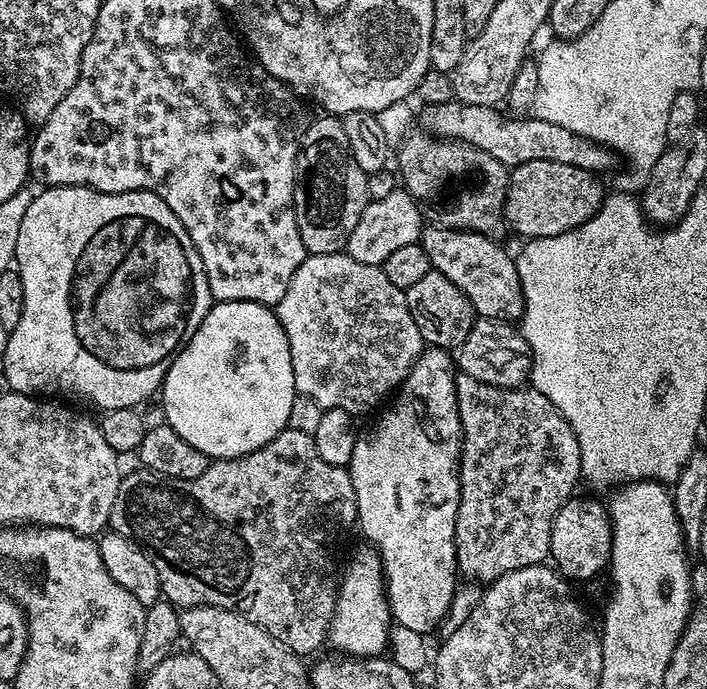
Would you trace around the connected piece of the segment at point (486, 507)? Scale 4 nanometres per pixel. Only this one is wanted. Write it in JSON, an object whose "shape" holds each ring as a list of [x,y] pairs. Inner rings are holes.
{"shape":[[[457,371],[456,373],[456,401],[458,402],[458,414],[464,431],[464,441],[460,444],[460,501],[458,502],[458,514],[456,515],[456,567],[461,577],[472,582],[491,582],[497,580],[502,574],[522,570],[526,566],[545,563],[550,556],[550,542],[552,541],[552,523],[562,510],[567,500],[573,499],[576,483],[581,483],[580,474],[580,447],[578,438],[566,422],[566,418],[546,398],[546,394],[536,391],[531,386],[519,388],[499,388],[490,386],[486,382],[478,382],[470,378],[470,374]]]}

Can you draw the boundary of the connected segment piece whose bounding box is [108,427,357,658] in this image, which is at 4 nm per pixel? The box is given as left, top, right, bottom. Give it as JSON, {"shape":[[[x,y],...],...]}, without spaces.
{"shape":[[[286,427],[280,431],[266,446],[254,450],[245,456],[229,460],[212,460],[208,469],[193,480],[175,480],[169,476],[159,476],[157,472],[149,472],[147,468],[137,467],[137,472],[121,475],[118,486],[118,498],[114,498],[114,510],[110,510],[108,523],[111,531],[122,534],[122,538],[130,538],[154,562],[158,570],[161,593],[171,603],[181,609],[193,608],[199,604],[209,604],[215,608],[225,608],[245,616],[250,622],[265,628],[275,640],[301,658],[308,658],[311,652],[325,647],[328,639],[328,627],[336,609],[338,591],[338,568],[336,572],[336,556],[332,547],[336,544],[340,532],[357,523],[356,491],[352,481],[352,473],[347,467],[330,466],[330,462],[322,462],[318,455],[318,446],[314,446],[314,438],[310,433]]]}

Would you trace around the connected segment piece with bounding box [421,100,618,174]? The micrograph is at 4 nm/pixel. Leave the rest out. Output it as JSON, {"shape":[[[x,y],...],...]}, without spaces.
{"shape":[[[457,100],[429,105],[422,110],[421,125],[430,134],[439,138],[465,141],[468,145],[474,145],[497,158],[507,168],[516,167],[529,160],[550,160],[603,174],[602,172],[610,171],[616,160],[618,161],[617,153],[613,149],[535,116],[505,120],[496,108],[470,106]]]}

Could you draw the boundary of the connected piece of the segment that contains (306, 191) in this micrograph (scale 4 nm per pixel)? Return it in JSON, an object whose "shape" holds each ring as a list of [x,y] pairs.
{"shape":[[[332,114],[321,115],[321,120],[313,119],[304,137],[300,139],[300,153],[296,159],[296,185],[294,186],[294,214],[298,222],[298,230],[302,234],[305,253],[313,256],[334,254],[347,249],[350,234],[354,234],[354,226],[358,226],[358,218],[362,218],[362,210],[366,210],[369,202],[368,173],[354,162],[354,154],[350,154],[350,142],[346,138],[343,119]]]}

